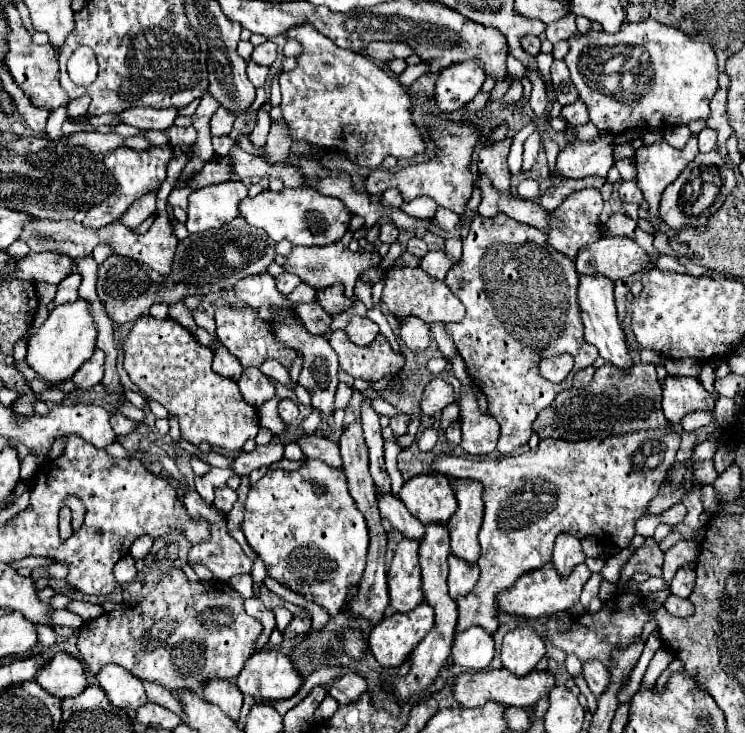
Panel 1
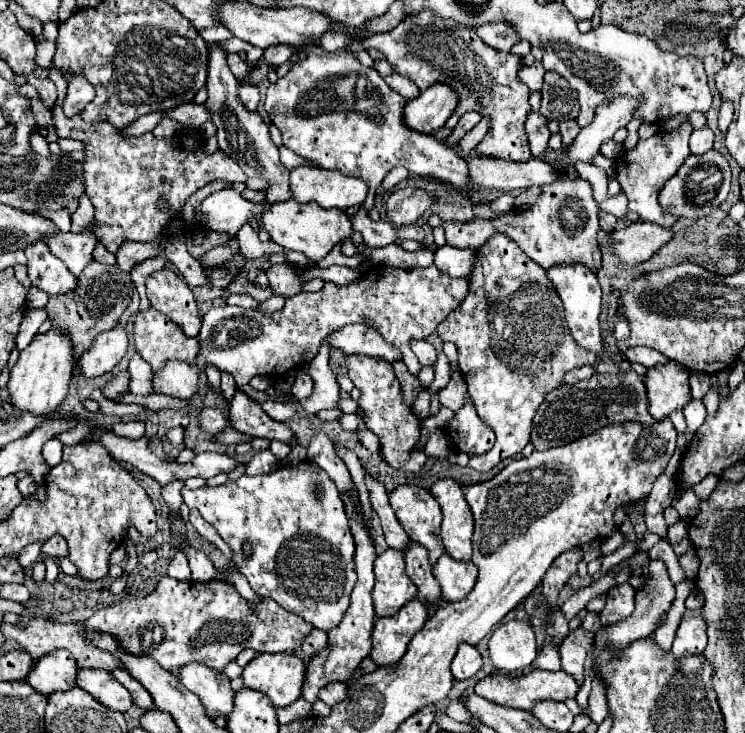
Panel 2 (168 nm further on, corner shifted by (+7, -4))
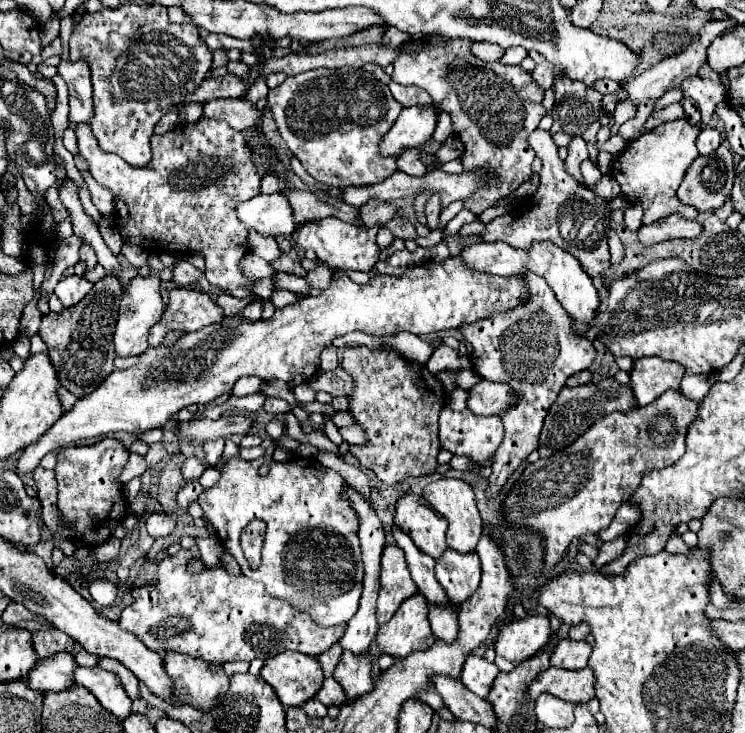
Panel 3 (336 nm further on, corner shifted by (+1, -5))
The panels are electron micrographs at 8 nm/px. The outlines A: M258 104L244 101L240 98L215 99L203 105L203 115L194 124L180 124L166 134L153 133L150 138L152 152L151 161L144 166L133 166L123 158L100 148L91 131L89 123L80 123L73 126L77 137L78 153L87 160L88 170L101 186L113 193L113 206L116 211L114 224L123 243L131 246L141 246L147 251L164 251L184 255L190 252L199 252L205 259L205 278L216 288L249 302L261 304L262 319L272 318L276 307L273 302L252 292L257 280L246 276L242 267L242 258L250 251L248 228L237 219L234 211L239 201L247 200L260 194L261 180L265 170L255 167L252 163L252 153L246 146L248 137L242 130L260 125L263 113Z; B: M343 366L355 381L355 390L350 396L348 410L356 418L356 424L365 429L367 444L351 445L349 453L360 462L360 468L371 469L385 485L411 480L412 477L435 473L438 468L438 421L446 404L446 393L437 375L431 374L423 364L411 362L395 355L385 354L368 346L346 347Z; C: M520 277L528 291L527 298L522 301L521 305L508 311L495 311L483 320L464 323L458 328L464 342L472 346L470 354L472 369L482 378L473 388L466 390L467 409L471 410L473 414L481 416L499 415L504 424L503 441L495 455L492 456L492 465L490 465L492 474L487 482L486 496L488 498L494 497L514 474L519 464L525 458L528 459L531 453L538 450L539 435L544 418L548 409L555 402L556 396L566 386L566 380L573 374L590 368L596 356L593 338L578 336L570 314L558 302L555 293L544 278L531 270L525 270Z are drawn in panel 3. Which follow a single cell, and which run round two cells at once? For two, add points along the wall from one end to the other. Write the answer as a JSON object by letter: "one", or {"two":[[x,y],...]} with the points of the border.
{"A":{"two":[[203,119],[223,120],[229,126],[241,131]]},"B":"one","C":{"two":[[482,379],[505,383],[517,396],[510,405],[502,409],[498,414]]}}

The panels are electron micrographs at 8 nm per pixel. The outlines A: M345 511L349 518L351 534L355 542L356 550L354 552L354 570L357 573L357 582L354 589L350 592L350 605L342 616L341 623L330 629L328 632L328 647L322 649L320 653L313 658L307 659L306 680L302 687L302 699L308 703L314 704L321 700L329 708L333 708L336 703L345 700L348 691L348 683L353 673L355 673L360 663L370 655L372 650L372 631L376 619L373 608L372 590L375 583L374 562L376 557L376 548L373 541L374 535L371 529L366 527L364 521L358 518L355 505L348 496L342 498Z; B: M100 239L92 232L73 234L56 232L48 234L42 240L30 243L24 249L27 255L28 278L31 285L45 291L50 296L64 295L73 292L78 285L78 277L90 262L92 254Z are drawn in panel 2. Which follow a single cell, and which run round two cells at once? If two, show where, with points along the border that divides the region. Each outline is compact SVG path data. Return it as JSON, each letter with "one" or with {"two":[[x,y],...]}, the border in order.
{"A":{"two":[[346,684],[339,680],[329,682],[318,692],[318,699]]},"B":{"two":[[43,239],[49,250],[77,278]]}}

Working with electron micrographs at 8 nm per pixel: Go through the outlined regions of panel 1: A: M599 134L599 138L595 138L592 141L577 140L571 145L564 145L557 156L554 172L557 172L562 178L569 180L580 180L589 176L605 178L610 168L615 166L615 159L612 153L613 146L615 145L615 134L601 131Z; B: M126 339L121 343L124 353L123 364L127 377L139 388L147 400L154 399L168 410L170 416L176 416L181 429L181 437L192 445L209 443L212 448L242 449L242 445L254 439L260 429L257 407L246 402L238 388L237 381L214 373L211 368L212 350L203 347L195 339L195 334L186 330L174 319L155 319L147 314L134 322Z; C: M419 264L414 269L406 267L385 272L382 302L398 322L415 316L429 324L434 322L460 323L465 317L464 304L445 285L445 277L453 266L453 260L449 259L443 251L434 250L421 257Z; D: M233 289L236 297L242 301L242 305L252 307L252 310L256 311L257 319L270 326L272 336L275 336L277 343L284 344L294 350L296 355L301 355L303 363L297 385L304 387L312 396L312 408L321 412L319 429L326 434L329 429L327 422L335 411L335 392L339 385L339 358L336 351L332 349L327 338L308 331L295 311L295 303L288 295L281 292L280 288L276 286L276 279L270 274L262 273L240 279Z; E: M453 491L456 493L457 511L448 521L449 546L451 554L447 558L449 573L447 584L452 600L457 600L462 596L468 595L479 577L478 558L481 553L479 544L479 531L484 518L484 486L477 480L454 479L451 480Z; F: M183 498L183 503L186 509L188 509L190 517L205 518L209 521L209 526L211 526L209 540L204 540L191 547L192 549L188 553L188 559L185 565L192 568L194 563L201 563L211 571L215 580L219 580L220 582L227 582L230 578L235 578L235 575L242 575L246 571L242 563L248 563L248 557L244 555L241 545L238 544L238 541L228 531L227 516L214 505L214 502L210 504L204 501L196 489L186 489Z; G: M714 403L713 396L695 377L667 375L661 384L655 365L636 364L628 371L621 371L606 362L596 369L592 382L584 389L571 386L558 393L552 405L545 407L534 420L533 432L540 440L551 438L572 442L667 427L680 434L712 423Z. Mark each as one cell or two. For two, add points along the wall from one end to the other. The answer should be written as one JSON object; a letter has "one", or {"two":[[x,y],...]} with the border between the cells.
{"A":"one","B":"one","C":{"two":[[418,267],[433,279],[444,281]]},"D":"one","E":{"two":[[451,554],[467,562],[476,563]]},"F":"one","G":{"two":[[661,384],[661,411],[670,423],[679,423],[694,410],[710,410],[712,412]]}}

